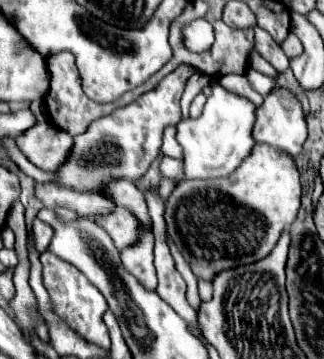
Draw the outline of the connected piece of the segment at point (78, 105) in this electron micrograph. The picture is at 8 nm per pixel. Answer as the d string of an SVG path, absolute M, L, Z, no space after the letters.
M60 51L60 53L50 55L50 57L46 59L46 67L48 67L48 71L50 71L50 91L48 91L48 97L52 99L52 103L48 103L48 99L44 101L46 113L50 115L50 121L52 121L60 131L70 133L72 137L84 133L84 129L86 129L94 119L98 119L98 117L102 117L102 115L108 115L108 113L112 113L114 109L128 105L130 101L134 101L134 99L140 97L142 93L154 89L154 87L158 85L158 81L160 81L164 75L170 73L170 71L168 71L168 65L164 65L158 73L154 73L154 75L152 75L144 85L140 85L138 89L128 91L126 95L122 95L120 99L116 99L116 101L112 101L112 103L102 103L102 105L100 105L100 103L88 99L88 97L84 95L84 91L80 89L78 73L76 73L76 65L74 65L74 55L72 55L70 51Z

